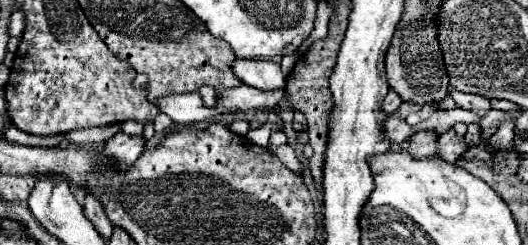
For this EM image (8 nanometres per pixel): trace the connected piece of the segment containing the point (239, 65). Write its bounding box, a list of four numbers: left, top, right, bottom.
[233,59,285,91]

